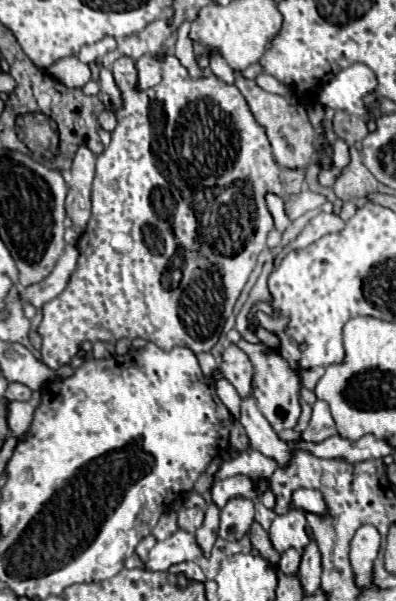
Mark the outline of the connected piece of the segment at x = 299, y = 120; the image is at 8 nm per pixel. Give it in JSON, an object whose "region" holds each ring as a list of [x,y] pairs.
{"region":[[[242,76],[236,78],[236,88],[242,92],[242,96],[246,98],[246,104],[252,112],[252,116],[256,118],[256,122],[260,126],[266,128],[266,134],[268,140],[270,140],[270,146],[272,146],[272,152],[278,160],[278,164],[282,166],[282,182],[284,182],[284,194],[288,196],[294,196],[300,192],[302,188],[302,182],[304,182],[304,164],[308,164],[312,160],[312,154],[314,154],[314,128],[312,124],[308,122],[308,114],[306,114],[306,108],[302,104],[290,104],[284,96],[278,96],[278,94],[268,94],[264,92],[262,88],[256,86],[254,80],[246,80]]]}

